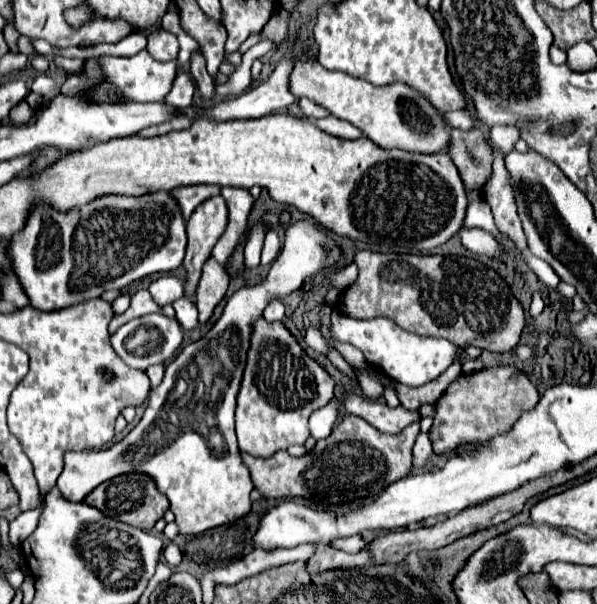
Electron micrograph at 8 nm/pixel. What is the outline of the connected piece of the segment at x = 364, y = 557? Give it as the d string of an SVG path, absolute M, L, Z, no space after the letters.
M324 542L314 544L314 548L316 548L314 556L306 562L308 572L320 572L320 570L336 567L364 567L372 561L368 545L357 554L346 554L346 552L334 550Z

